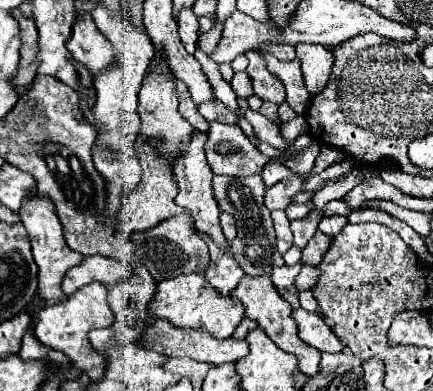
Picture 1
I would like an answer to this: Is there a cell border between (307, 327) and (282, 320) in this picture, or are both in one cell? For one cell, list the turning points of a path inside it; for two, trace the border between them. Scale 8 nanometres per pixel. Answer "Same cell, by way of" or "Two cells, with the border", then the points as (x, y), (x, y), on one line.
Two cells, with the border (293, 310), (292, 317), (296, 320), (300, 339), (321, 352)

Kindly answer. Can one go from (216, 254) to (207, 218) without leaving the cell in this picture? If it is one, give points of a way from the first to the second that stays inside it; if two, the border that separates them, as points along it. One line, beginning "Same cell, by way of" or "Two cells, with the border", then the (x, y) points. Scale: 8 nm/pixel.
Two cells, with the border (203, 234), (205, 234), (205, 236), (210, 237), (210, 239), (214, 241), (214, 243), (224, 251), (227, 249), (227, 246), (229, 246)

